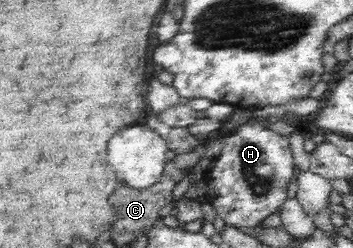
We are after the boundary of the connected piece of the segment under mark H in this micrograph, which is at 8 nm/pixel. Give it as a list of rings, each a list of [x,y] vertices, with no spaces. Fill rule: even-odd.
[[[256,120],[253,124],[241,124],[230,133],[224,133],[224,144],[214,158],[212,168],[206,172],[204,181],[208,184],[208,194],[205,201],[211,204],[226,225],[233,227],[256,227],[270,214],[277,212],[278,208],[287,199],[287,187],[294,178],[295,160],[290,146],[289,137],[281,135],[262,127]]]

